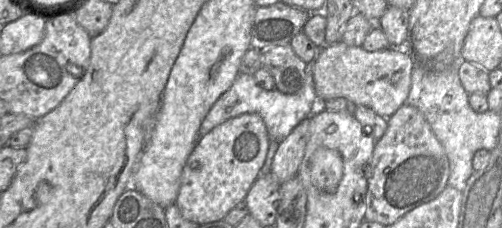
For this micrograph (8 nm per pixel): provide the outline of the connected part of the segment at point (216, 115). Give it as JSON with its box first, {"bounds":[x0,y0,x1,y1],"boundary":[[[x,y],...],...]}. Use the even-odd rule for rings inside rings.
{"bounds":[198,60,319,142],"boundary":[[[314,60],[306,64],[304,84],[297,93],[292,95],[283,94],[275,88],[265,90],[256,84],[253,75],[238,74],[231,87],[217,99],[203,119],[198,137],[206,135],[228,119],[245,113],[255,113],[263,119],[270,140],[281,142],[302,120],[310,117],[318,106],[319,99],[313,80],[313,63]]]}

